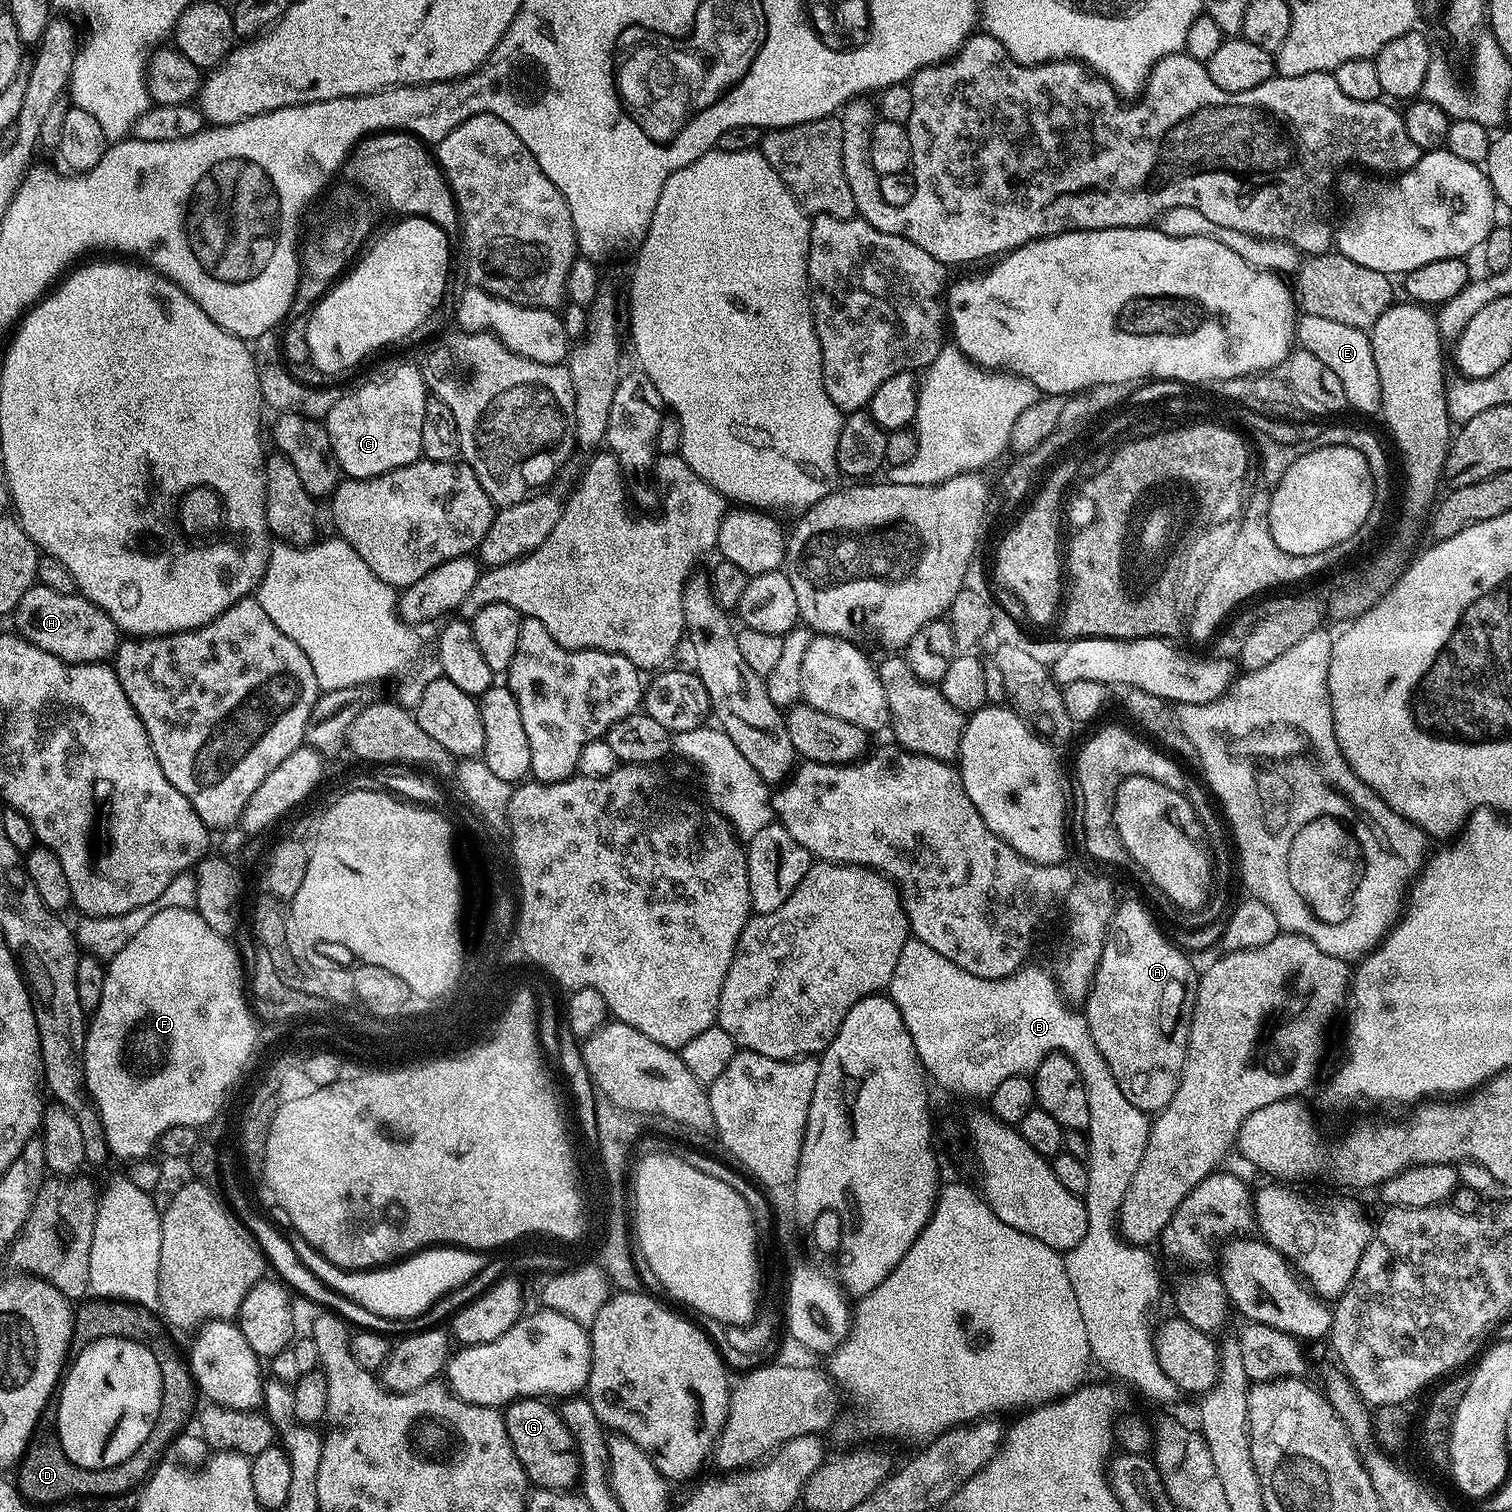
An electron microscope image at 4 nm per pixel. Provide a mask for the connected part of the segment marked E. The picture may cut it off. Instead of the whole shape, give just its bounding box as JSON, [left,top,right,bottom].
[1295,315,1382,416]

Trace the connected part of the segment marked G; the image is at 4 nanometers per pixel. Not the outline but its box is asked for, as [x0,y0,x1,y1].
[502,1398,580,1490]

